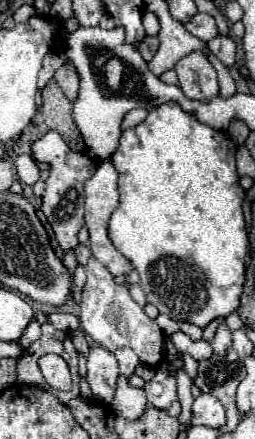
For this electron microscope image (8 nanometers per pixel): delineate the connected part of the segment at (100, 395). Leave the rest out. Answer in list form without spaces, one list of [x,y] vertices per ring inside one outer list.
[[[92,347],[88,357],[88,383],[98,403],[110,405],[118,375],[120,371],[118,371],[118,361],[114,353],[104,347]]]

